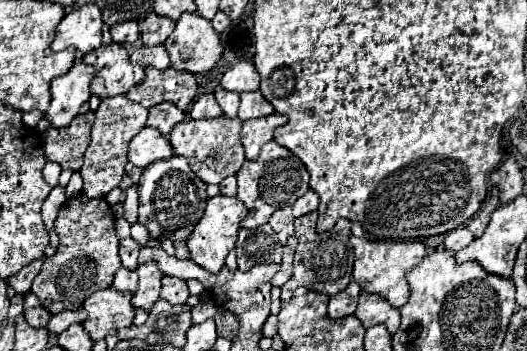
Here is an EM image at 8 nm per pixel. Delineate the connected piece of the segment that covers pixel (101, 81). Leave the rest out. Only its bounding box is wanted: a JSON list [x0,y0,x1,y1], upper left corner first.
[83,42,145,100]

